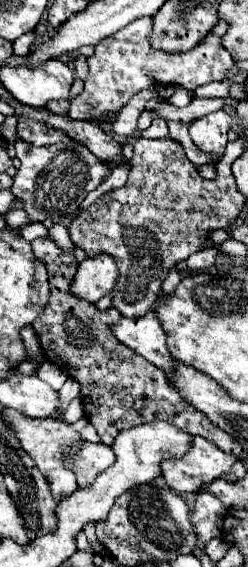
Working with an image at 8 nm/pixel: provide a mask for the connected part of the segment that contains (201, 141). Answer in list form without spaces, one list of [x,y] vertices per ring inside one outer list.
[[[220,109],[220,111],[214,111],[210,115],[196,119],[190,125],[190,137],[202,153],[212,155],[214,163],[218,163],[224,155],[224,149],[228,143],[226,135],[230,127],[232,127],[232,115]]]

